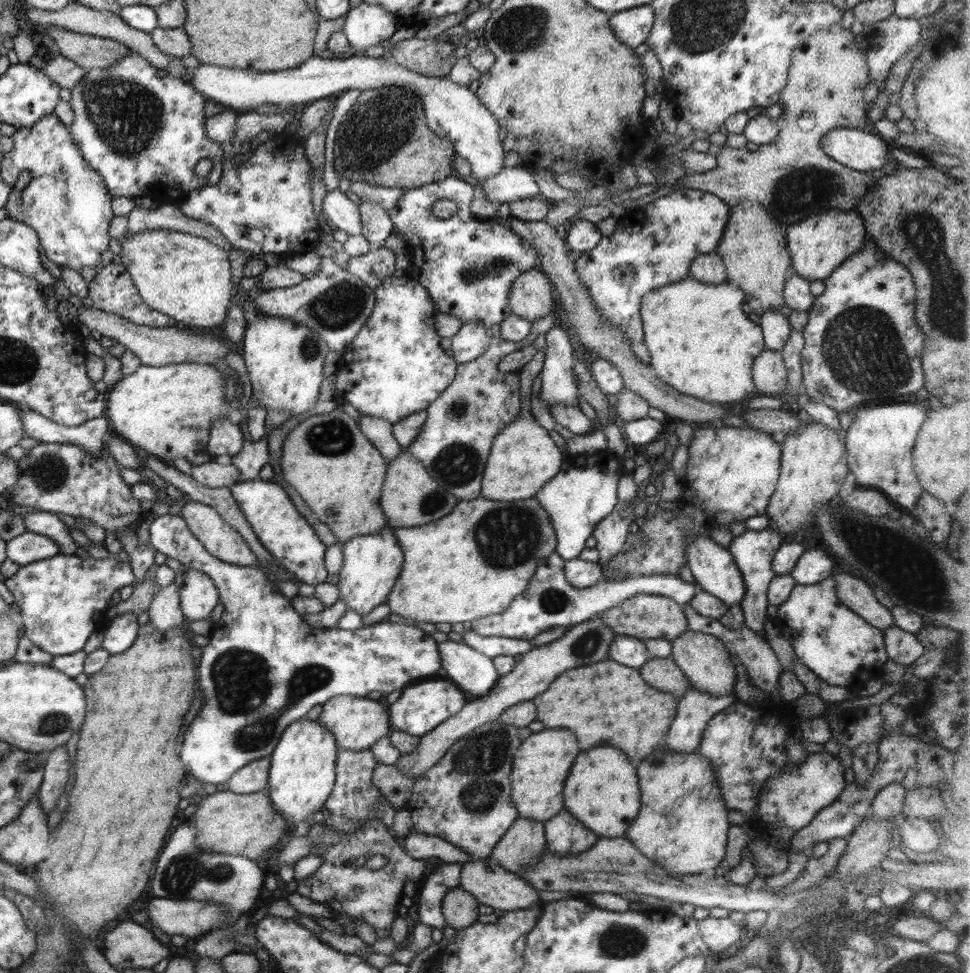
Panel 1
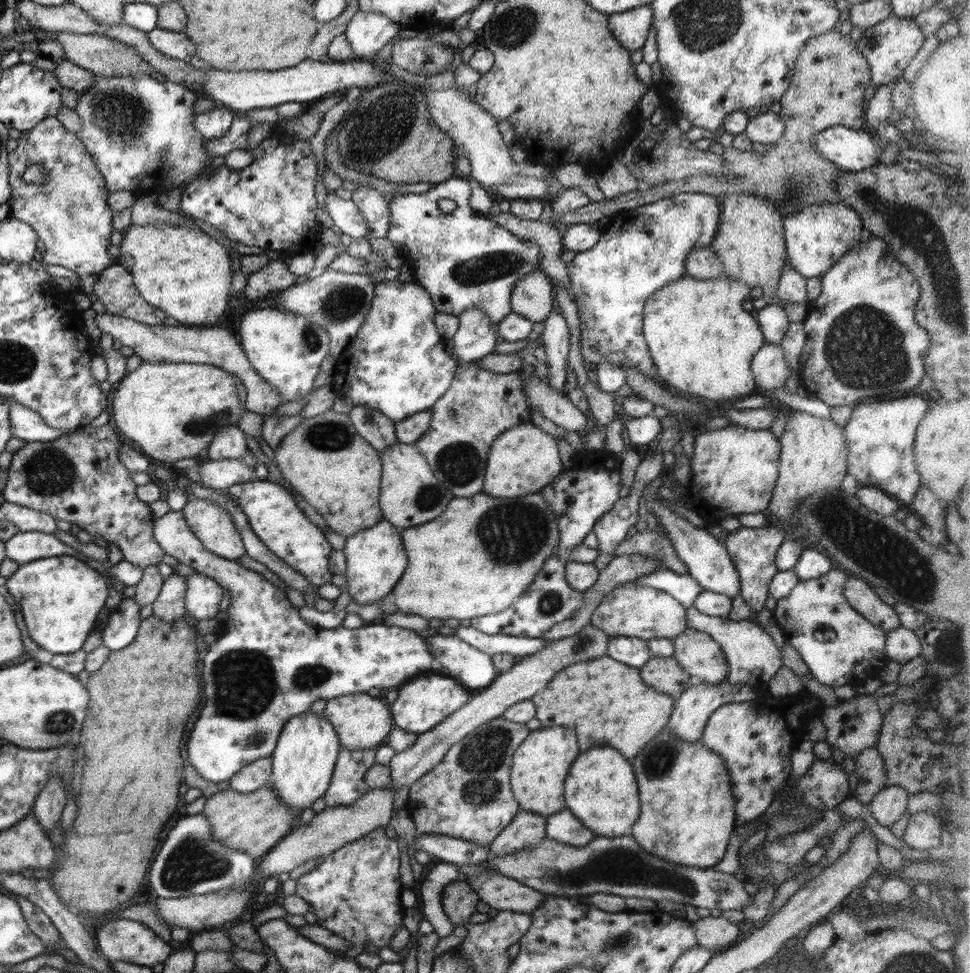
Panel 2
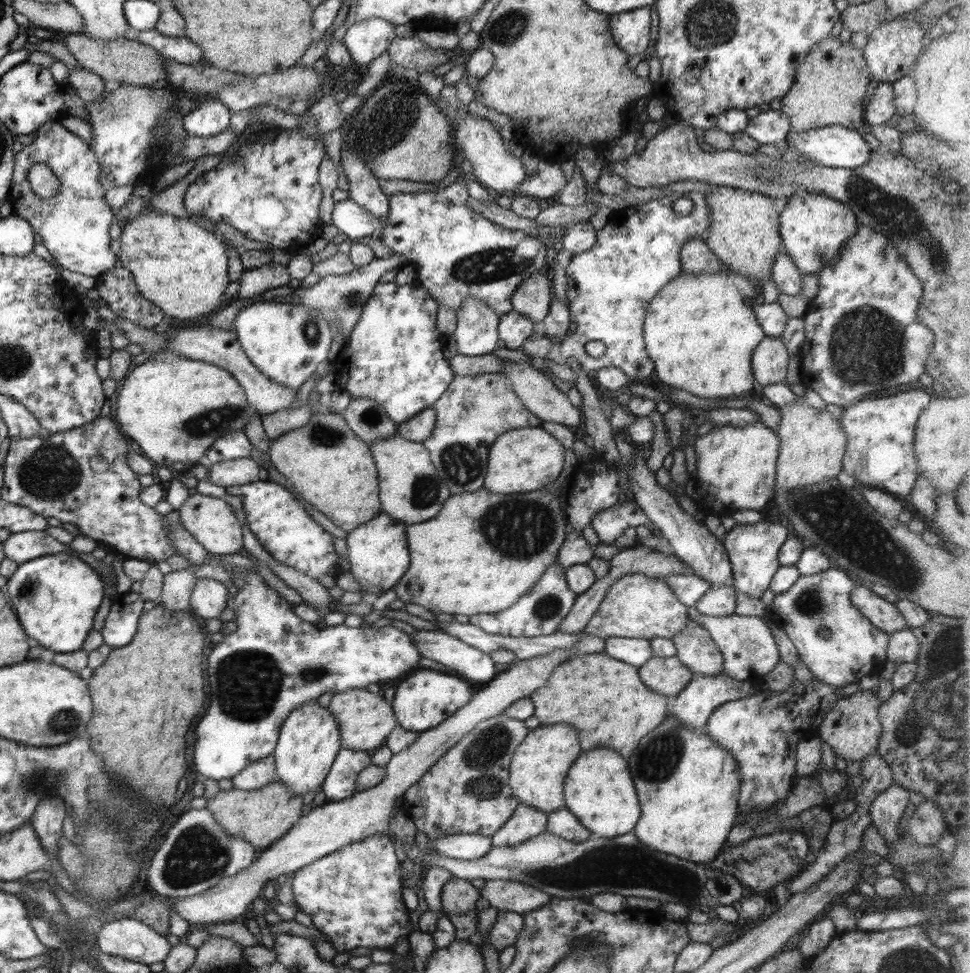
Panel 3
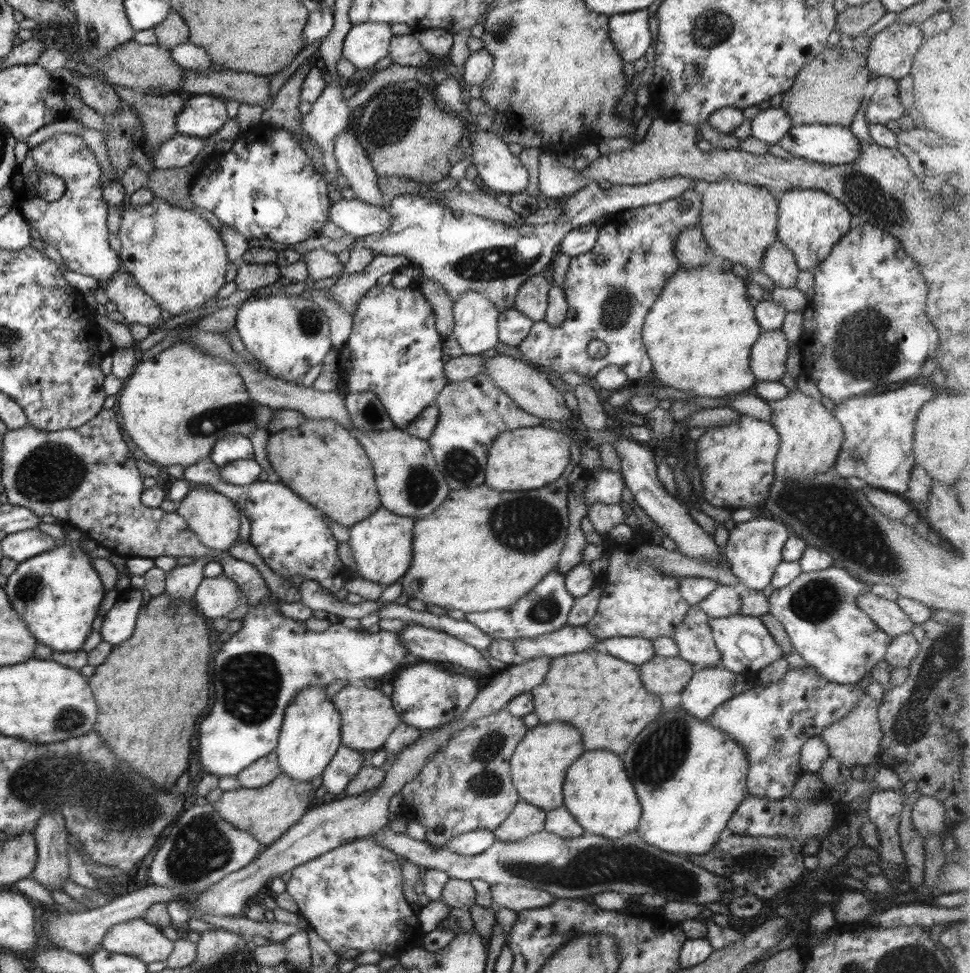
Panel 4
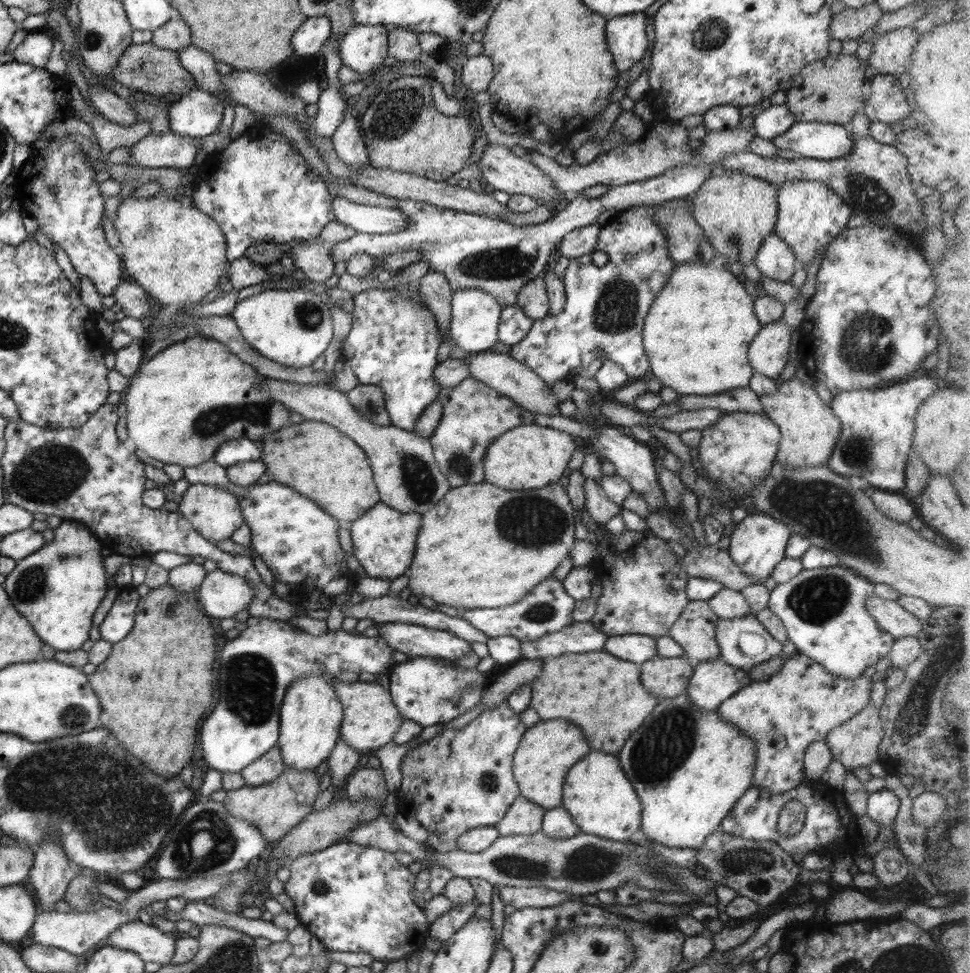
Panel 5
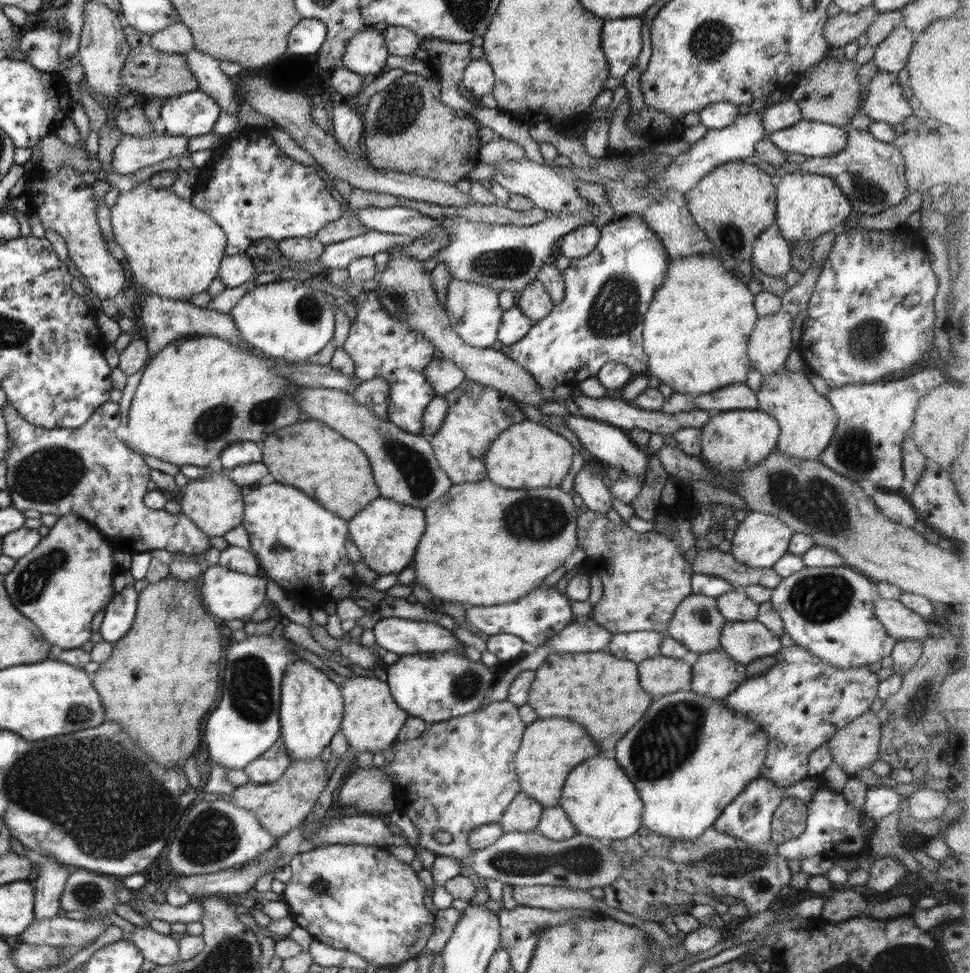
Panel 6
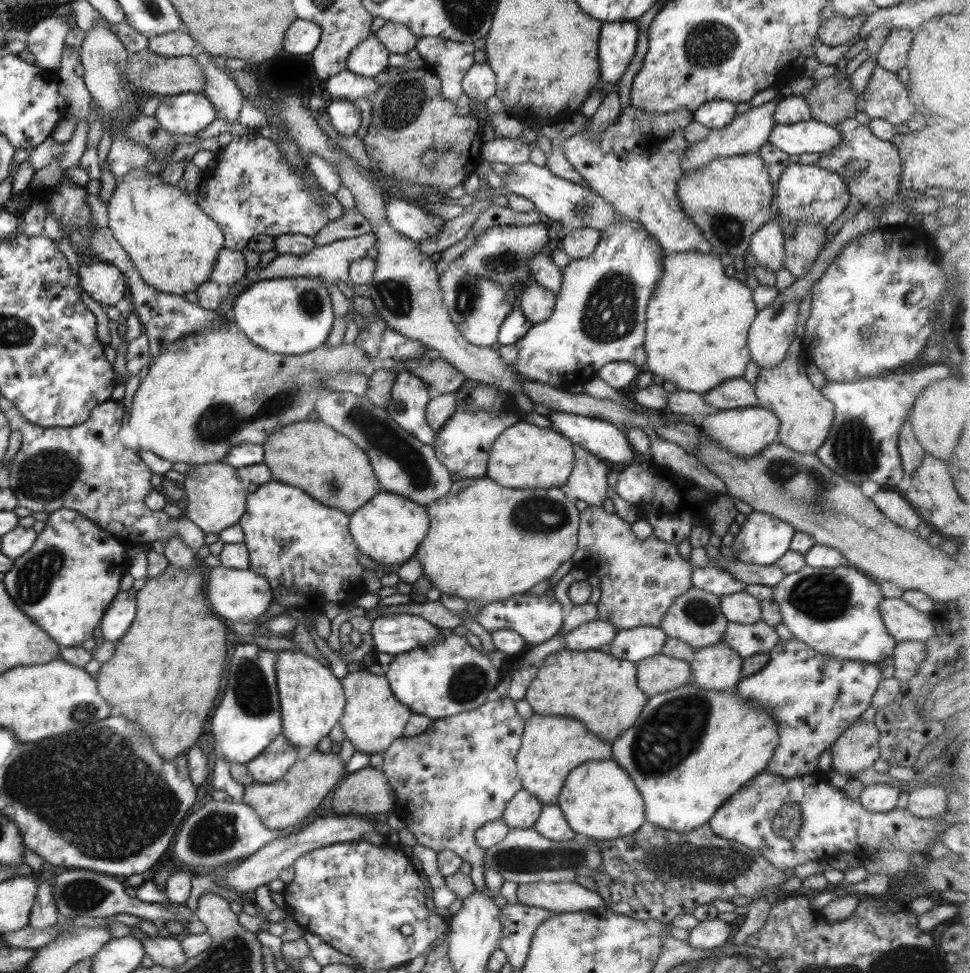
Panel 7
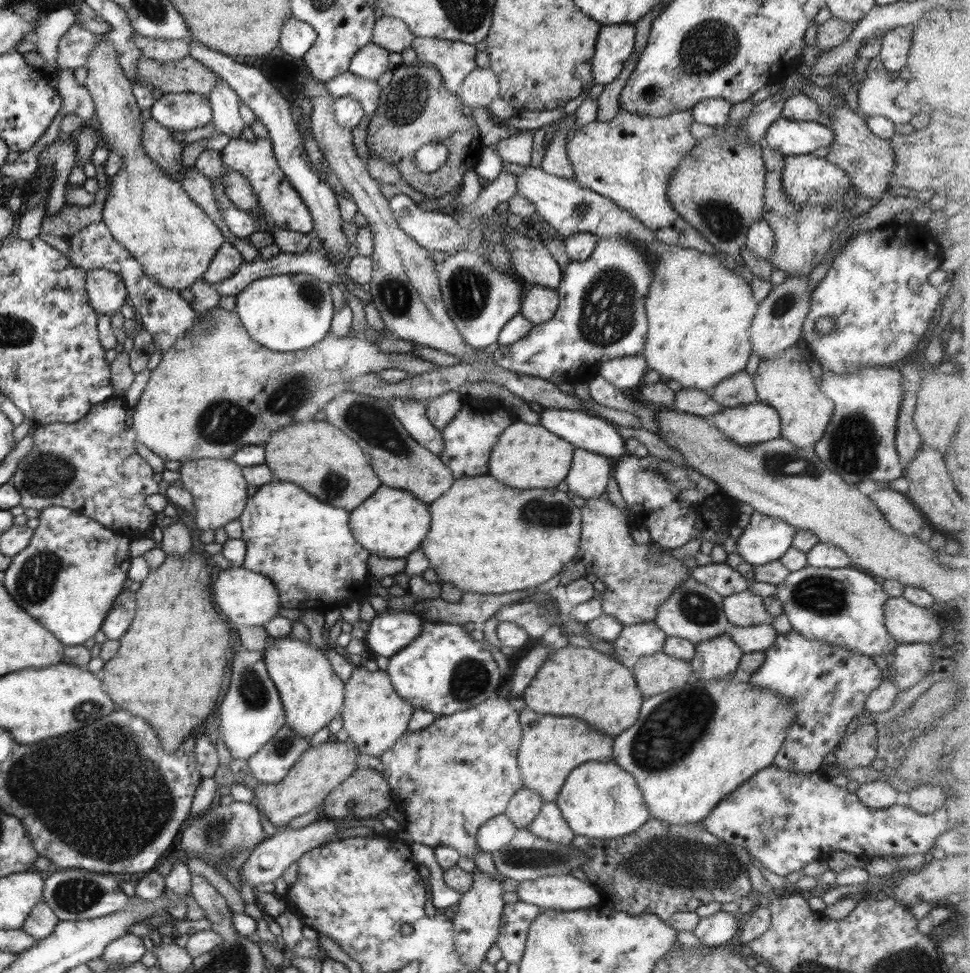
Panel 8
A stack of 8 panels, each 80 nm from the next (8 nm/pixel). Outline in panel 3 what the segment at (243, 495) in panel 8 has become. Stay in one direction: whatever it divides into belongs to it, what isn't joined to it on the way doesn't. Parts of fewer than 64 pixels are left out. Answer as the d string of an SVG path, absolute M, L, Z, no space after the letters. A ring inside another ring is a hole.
M192 491L180 508L182 526L211 554L234 554L243 548L243 533L240 522L228 502L214 496L204 496Z

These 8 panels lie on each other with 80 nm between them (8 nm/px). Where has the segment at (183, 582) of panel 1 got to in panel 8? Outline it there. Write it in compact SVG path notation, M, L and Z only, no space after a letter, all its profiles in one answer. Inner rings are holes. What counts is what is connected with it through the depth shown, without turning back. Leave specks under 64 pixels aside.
M243 566L217 569L211 589L214 590L212 598L216 606L238 626L264 627L269 620L278 616L278 609L282 605L273 582L267 576Z

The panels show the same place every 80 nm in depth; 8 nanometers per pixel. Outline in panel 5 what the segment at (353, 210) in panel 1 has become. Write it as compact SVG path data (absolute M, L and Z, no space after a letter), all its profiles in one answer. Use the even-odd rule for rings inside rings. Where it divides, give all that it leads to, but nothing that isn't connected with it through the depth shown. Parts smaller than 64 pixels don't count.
M342 195L333 200L335 220L353 228L356 233L390 234L407 228L409 218L397 208L382 208L367 204L354 204Z

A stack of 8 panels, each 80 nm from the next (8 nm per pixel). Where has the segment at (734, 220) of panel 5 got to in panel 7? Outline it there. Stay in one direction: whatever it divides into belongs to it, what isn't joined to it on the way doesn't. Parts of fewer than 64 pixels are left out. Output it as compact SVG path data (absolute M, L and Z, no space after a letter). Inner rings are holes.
M757 152L717 156L701 169L684 173L677 185L678 200L685 215L701 228L718 255L744 256L749 251L750 237L755 230L772 220L775 187Z

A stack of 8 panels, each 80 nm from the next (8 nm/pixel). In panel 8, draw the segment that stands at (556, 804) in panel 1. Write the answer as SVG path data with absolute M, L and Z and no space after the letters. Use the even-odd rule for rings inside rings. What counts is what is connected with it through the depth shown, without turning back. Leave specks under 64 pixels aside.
M528 705L519 712L522 740L518 749L518 764L524 787L537 792L544 801L555 801L567 776L586 762L612 760L612 738L592 730L586 722L570 716L546 716L532 712Z

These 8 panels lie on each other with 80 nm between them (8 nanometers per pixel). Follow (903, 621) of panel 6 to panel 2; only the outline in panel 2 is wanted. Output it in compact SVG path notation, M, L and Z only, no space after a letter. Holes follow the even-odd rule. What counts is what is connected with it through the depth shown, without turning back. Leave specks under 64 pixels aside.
M847 577L844 586L846 602L874 626L885 631L901 626L901 620L893 606L878 598L872 586L859 578Z

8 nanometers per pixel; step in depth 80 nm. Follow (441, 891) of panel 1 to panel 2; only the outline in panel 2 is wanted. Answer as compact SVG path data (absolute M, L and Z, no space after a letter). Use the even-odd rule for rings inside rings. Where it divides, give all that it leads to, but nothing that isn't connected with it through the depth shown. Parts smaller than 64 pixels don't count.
M435 861L426 868L420 884L422 918L429 920L433 933L444 938L452 933L455 924L444 912L443 888L451 882L463 878L456 864Z

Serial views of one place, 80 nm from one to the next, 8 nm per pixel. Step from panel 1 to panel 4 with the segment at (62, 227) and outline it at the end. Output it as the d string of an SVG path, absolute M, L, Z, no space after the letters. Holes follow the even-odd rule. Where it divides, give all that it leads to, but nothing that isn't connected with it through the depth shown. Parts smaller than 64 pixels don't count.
M55 134L46 142L29 148L24 161L18 164L13 174L11 185L16 194L16 206L28 224L38 230L41 240L52 246L53 253L68 269L95 278L101 288L117 274L121 260L108 246L108 204L102 198L102 186L98 182L100 174L102 170L80 134ZM40 172L56 174L64 180L62 197L48 202L38 195L35 186Z

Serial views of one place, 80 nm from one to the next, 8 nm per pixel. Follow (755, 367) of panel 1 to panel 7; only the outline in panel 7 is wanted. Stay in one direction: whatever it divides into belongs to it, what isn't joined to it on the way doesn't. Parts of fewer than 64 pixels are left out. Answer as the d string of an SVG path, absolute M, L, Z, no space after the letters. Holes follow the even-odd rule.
M779 291L773 303L757 312L756 318L750 325L747 343L751 360L759 367L772 368L780 364L788 354L788 349L796 337L796 322L798 322L799 302L794 295L785 295Z

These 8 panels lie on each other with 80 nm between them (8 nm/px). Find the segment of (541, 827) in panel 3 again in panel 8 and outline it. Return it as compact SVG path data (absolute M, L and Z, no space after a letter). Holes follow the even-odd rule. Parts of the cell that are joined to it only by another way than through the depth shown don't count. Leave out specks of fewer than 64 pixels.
M522 787L510 799L505 815L519 829L522 829L533 822L544 803L545 801L537 792L530 790L528 787Z

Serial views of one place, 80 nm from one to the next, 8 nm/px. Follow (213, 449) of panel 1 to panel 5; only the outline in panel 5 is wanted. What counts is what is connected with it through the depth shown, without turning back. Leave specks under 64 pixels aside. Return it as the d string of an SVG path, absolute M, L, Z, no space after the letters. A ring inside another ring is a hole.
M243 436L222 444L212 460L224 469L242 462L261 461L261 447L256 440Z

